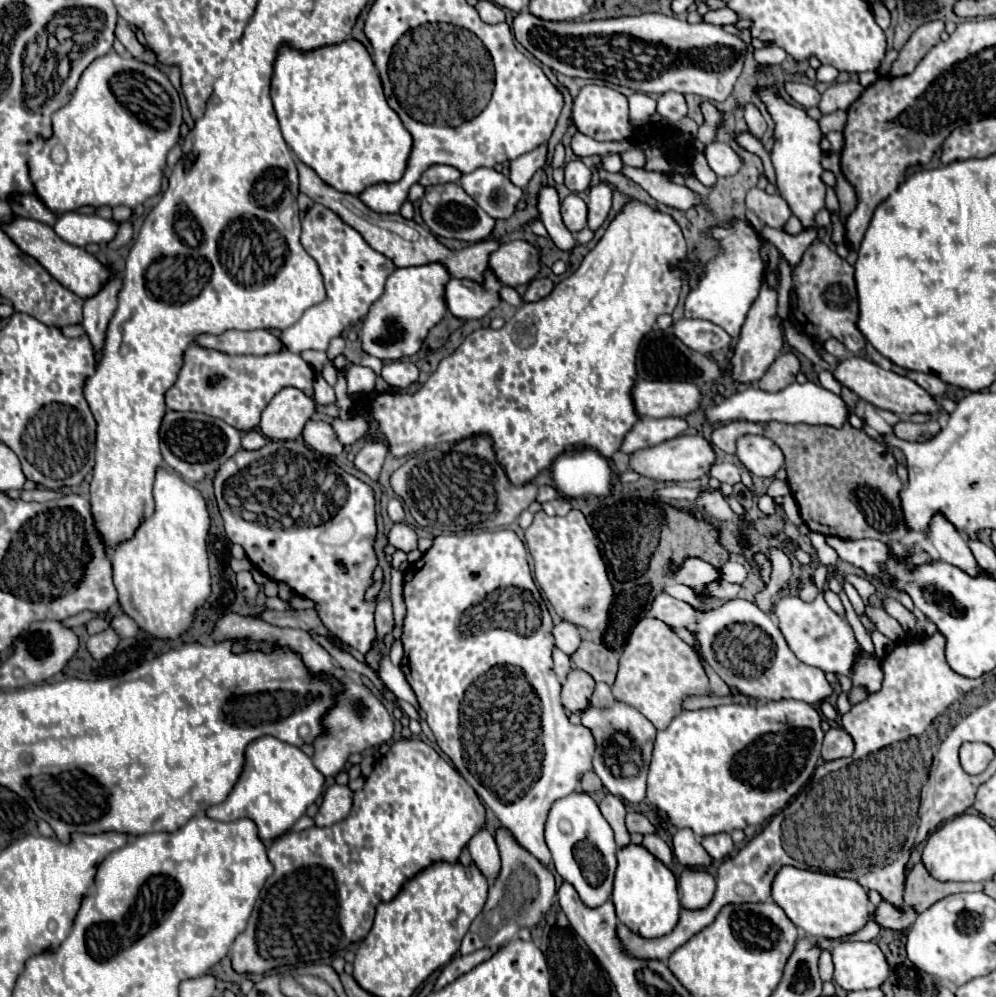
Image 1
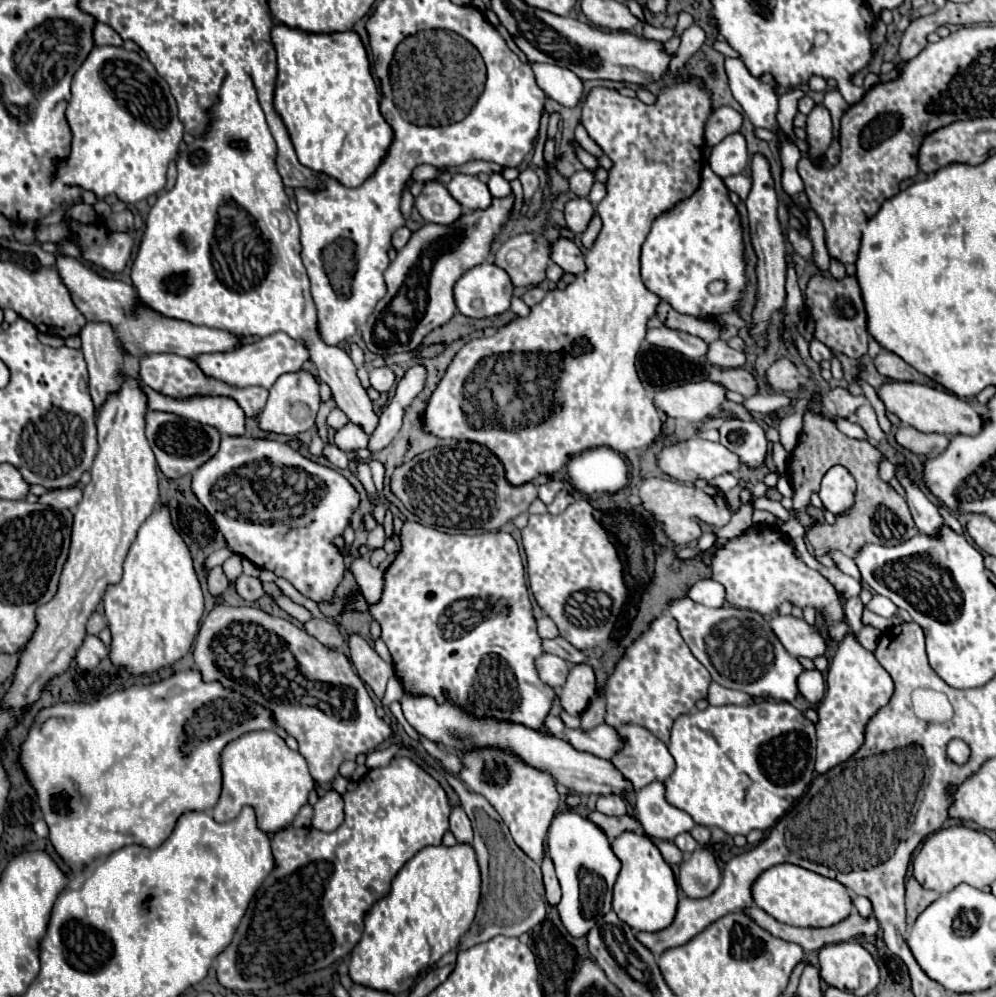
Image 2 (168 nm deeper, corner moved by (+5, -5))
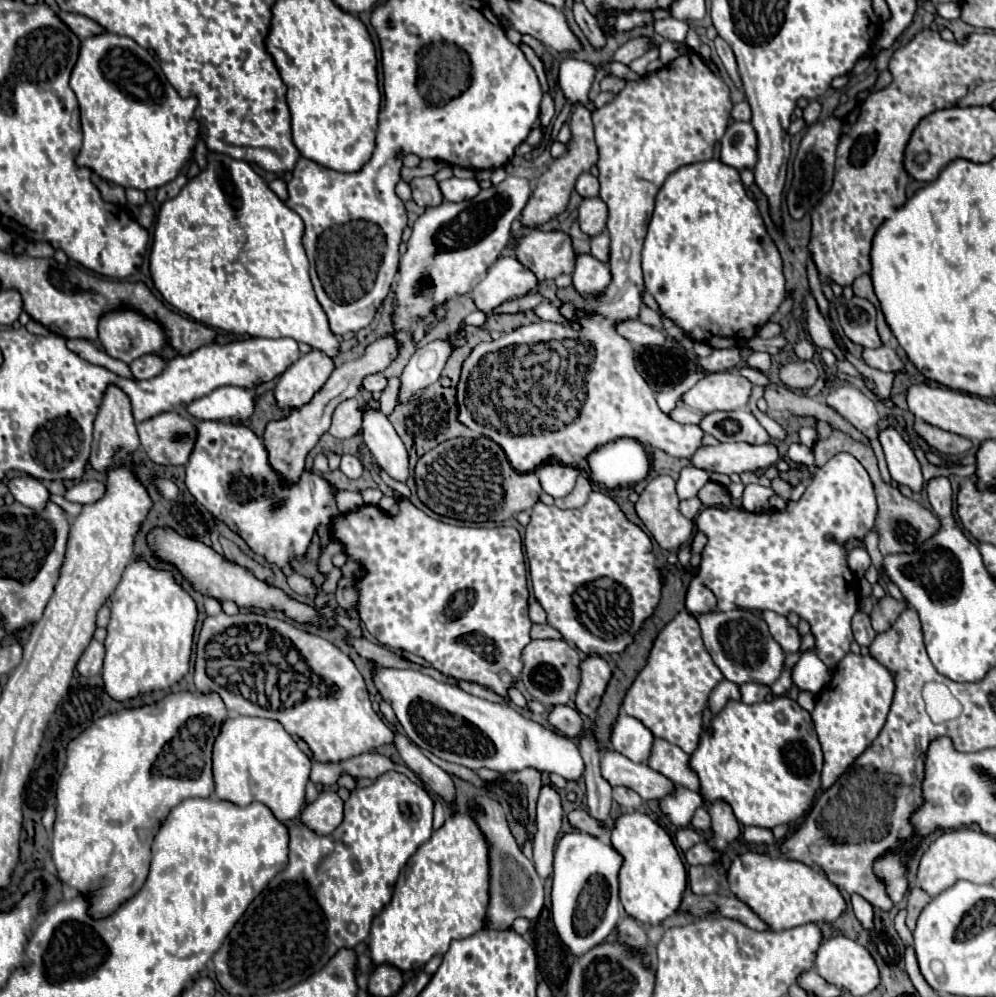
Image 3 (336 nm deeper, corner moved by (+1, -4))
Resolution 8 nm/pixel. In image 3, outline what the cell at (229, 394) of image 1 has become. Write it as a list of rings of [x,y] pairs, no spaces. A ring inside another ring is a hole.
[[[147,354],[147,356],[141,356],[141,358],[133,360],[133,362],[129,364],[129,368],[131,368],[135,380],[147,380],[147,378],[157,376],[157,374],[165,368],[165,362],[163,362],[159,356]]]

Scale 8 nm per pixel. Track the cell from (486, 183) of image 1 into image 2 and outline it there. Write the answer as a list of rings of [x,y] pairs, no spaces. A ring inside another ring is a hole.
[[[457,173],[457,175],[453,175],[453,179],[445,187],[469,211],[487,209],[493,203],[493,197],[491,197],[487,183],[479,181],[477,175]]]

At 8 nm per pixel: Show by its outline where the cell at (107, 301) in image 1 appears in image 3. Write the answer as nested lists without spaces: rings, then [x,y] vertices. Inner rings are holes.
[[[109,386],[105,392],[105,398],[101,402],[97,420],[95,420],[95,432],[93,432],[93,448],[91,448],[91,458],[89,464],[97,472],[105,472],[131,456],[139,448],[139,436],[135,430],[135,422],[131,416],[131,404],[125,392],[117,386]]]

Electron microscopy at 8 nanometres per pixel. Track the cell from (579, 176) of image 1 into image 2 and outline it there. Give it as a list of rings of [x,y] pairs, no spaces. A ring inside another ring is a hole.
[[[583,169],[583,171],[577,171],[569,177],[569,189],[571,193],[575,193],[577,197],[589,197],[589,191],[595,183],[595,175],[593,171],[589,169]]]

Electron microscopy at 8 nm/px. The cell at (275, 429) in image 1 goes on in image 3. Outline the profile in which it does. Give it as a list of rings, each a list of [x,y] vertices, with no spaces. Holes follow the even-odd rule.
[[[311,350],[293,362],[275,386],[275,398],[281,408],[299,408],[313,398],[315,392],[323,388],[331,376],[335,362],[325,352]]]

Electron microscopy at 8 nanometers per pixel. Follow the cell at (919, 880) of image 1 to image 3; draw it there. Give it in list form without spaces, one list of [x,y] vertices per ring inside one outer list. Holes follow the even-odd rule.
[[[913,888],[909,892],[909,898],[907,898],[907,928],[913,930],[915,928],[915,922],[917,922],[917,916],[921,914],[921,910],[929,904],[931,896],[927,892],[923,892],[921,888]]]

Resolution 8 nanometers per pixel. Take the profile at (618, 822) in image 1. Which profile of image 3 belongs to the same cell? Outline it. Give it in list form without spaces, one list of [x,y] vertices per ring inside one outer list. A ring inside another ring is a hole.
[[[615,786],[615,788],[613,788],[613,800],[615,800],[623,810],[637,810],[637,808],[641,808],[641,804],[643,804],[641,796],[637,796],[637,792],[633,792],[631,788],[625,788],[625,786]]]

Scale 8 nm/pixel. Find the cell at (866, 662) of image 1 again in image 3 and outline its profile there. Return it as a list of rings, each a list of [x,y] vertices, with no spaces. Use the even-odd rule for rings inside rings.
[[[847,654],[833,674],[833,680],[827,690],[823,690],[817,698],[815,710],[811,712],[815,732],[819,736],[819,742],[823,746],[825,764],[823,764],[823,776],[821,776],[821,788],[829,790],[835,780],[853,764],[861,752],[877,738],[881,732],[891,700],[893,700],[893,678],[887,668],[877,664],[871,656],[861,654]]]

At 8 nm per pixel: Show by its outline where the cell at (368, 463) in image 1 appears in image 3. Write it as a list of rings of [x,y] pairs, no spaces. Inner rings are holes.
[[[451,334],[447,340],[433,340],[415,350],[401,374],[401,402],[407,404],[411,400],[417,400],[423,388],[427,388],[439,378],[447,358],[455,350],[455,336],[457,334]]]

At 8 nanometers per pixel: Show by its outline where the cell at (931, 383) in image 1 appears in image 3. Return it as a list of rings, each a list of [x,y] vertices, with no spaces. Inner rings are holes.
[[[881,346],[881,348],[875,348],[875,350],[863,348],[861,358],[863,358],[863,362],[867,366],[883,370],[883,372],[899,372],[899,370],[903,370],[901,356],[889,346]]]

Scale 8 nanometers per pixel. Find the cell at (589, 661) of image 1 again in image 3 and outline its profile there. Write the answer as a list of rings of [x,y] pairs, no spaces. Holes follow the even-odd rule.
[[[533,624],[531,638],[561,638],[561,634],[555,628],[551,628],[549,624]]]

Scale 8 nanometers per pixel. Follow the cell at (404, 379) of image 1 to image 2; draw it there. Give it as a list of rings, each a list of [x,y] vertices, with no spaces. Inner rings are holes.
[[[379,367],[369,373],[369,381],[371,381],[371,387],[377,389],[379,393],[389,393],[395,385],[395,373],[389,367]]]

